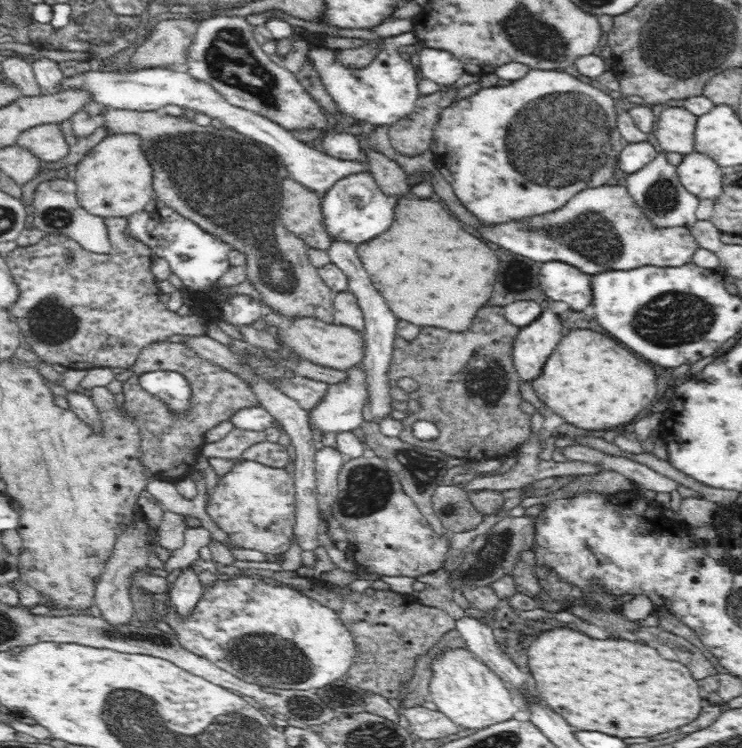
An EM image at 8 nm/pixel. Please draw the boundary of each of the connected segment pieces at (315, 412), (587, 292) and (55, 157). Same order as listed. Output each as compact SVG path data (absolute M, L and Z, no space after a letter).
M358 365L346 371L346 382L330 385L325 398L312 411L308 411L312 428L318 428L325 432L351 432L366 421L365 413L369 403L367 375L363 368Z
M554 260L540 268L540 288L552 300L562 300L576 312L592 304L592 278L575 266Z
M58 123L23 130L17 145L29 150L43 162L58 162L69 153L69 146Z

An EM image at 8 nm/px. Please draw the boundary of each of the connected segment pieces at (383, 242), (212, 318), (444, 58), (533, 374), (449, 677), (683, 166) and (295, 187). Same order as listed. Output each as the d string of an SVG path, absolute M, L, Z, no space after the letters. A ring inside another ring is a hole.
M402 195L396 198L396 218L390 230L380 234L378 238L357 245L366 272L370 274L376 290L386 296L386 304L390 310L406 322L414 322L419 327L438 327L448 332L464 332L470 328L474 314L484 306L492 296L492 286L498 272L498 258L492 248L484 242L468 234L440 203Z
M159 204L152 212L142 210L130 215L126 233L148 245L156 256L168 261L171 272L179 276L183 284L193 290L192 300L197 306L193 311L198 312L198 316L202 316L207 322L217 323L225 320L240 328L240 326L252 325L254 320L264 315L266 308L258 297L234 294L226 298L221 292L223 287L218 287L218 279L231 267L229 254L233 248L226 241L204 230L173 208ZM184 254L188 256L188 260L182 260Z
M424 48L417 53L420 77L428 78L440 86L454 84L467 69L452 53L446 50Z
M543 310L534 322L520 328L513 344L513 364L522 382L532 384L542 376L542 368L550 358L552 350L556 348L556 344L560 342L560 338L562 338L562 322L552 310Z
M465 648L447 649L432 659L433 676L429 683L428 699L432 700L450 720L468 730L482 730L498 722L514 718L522 708L512 690L493 670Z
M694 151L683 155L681 163L676 166L676 173L686 190L693 195L699 199L714 200L722 196L724 190L724 169L713 158Z
M290 177L282 180L281 187L282 206L280 207L280 214L284 226L304 241L308 248L328 250L328 246L332 244L332 239L325 229L321 197L318 196L318 193L306 188L306 186Z

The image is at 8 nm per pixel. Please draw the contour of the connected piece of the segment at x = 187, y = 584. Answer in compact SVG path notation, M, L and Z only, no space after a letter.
M190 567L179 570L174 574L174 581L169 590L169 598L174 605L174 611L186 620L196 603L201 599L203 591L202 583L198 575Z

